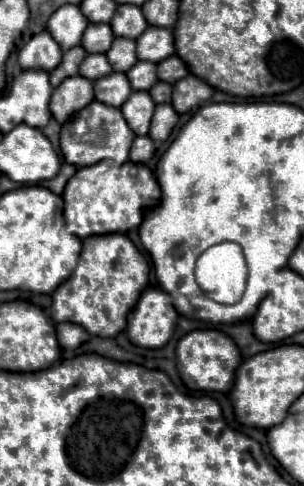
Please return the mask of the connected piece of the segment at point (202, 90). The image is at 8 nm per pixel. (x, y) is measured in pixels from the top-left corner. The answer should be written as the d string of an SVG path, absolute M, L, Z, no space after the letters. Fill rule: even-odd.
M189 74L187 78L181 78L179 82L175 82L173 86L173 108L179 114L185 114L197 108L201 102L209 100L211 94L213 94L213 88L207 82Z

